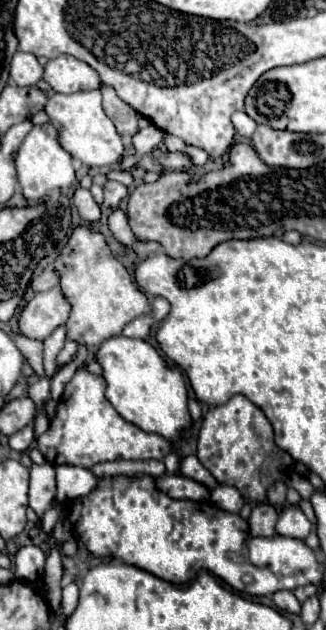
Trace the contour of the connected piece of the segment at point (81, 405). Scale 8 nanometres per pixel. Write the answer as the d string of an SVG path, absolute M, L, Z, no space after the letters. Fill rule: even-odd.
M79 369L73 375L73 379L65 385L65 391L57 405L57 413L53 415L49 429L37 439L39 451L51 465L69 463L89 469L101 461L163 459L169 453L171 443L165 437L145 433L133 423L121 419L121 415L105 397L105 389L105 379L85 369Z

